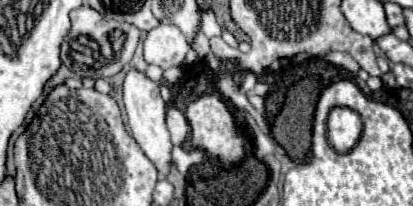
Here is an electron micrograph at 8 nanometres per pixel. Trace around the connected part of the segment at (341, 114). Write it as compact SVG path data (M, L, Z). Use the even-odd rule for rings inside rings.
M334 108L326 120L328 142L340 154L354 148L362 134L362 120L350 108Z

